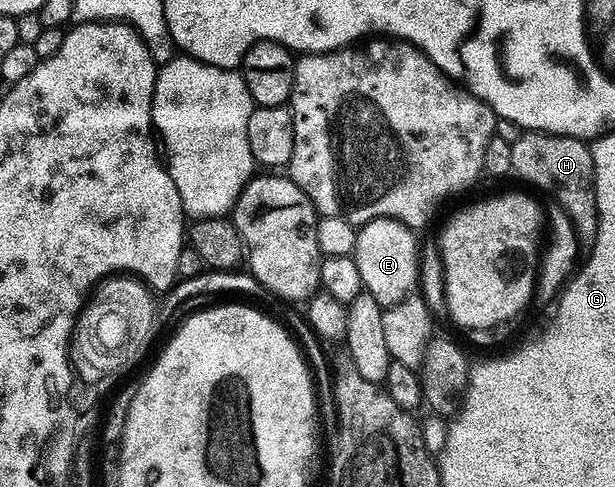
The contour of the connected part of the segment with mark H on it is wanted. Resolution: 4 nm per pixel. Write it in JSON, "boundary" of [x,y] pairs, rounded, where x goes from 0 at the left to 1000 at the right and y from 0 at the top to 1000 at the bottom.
{"boundary":[[[862,267],[836,281],[833,355],[846,361],[857,378],[878,378],[883,386],[902,392],[901,417],[922,435],[935,468],[943,503],[959,513],[967,501],[974,470],[971,407],[967,405],[967,343],[956,290],[930,279],[901,279],[898,271],[867,271]]]}

